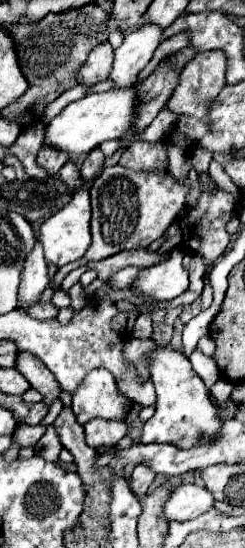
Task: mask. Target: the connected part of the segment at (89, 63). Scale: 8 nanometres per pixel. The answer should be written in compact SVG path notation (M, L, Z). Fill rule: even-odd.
M107 41L97 45L97 49L93 49L93 53L89 53L85 65L77 73L79 83L95 85L95 83L107 79L113 69L113 57L115 57L113 47Z

